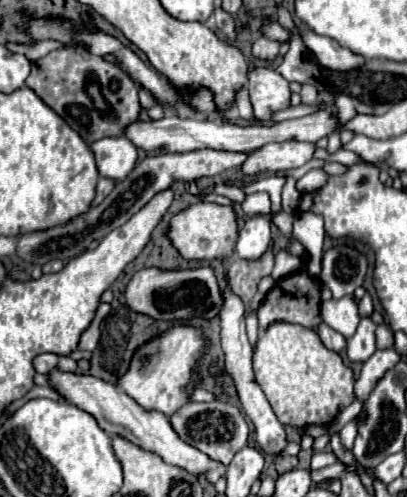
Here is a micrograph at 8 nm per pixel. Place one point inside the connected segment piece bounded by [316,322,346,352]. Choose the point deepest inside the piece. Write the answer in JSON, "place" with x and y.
{"place":[330,338]}

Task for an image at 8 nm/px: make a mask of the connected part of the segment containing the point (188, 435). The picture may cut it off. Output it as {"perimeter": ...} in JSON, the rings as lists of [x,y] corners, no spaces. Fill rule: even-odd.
{"perimeter":[[[214,400],[214,402],[190,402],[182,406],[172,418],[170,418],[174,430],[178,436],[188,442],[190,446],[204,452],[208,458],[214,458],[214,462],[222,462],[228,466],[238,450],[242,450],[248,444],[248,424],[242,416],[240,408],[226,400]]]}

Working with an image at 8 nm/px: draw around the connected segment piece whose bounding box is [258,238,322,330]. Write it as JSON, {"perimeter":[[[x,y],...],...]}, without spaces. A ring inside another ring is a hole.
{"perimeter":[[[292,238],[288,248],[286,248],[288,254],[292,256],[298,256],[300,258],[300,266],[296,272],[292,272],[290,276],[282,278],[264,298],[264,302],[260,304],[258,308],[258,326],[260,330],[266,330],[266,326],[272,326],[274,322],[290,322],[290,324],[302,324],[306,328],[314,328],[318,326],[318,322],[322,322],[322,316],[320,316],[320,304],[322,304],[322,282],[314,276],[308,274],[308,252],[306,248],[296,240]]]}

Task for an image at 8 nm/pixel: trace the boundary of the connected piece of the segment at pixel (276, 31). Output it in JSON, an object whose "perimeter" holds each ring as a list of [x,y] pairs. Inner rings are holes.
{"perimeter":[[[278,22],[268,24],[268,26],[262,26],[260,30],[262,30],[262,34],[264,34],[264,36],[268,36],[268,38],[272,38],[272,40],[280,40],[280,42],[284,42],[284,40],[288,40],[288,38],[290,38],[290,32],[288,32],[288,30],[284,30]]]}

